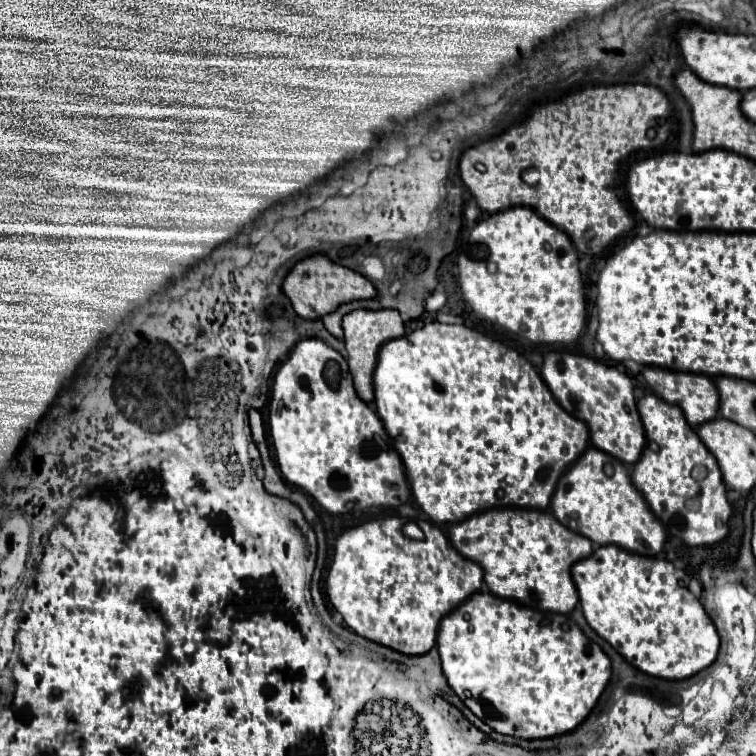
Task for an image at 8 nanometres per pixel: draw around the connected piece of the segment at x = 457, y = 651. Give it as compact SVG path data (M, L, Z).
M475 593L473 597L469 597L465 603L461 603L453 613L449 613L447 617L443 617L441 625L439 625L439 633L437 633L437 649L441 653L441 661L443 661L443 673L451 685L451 689L457 693L457 697L483 721L487 723L491 729L495 729L497 733L503 735L513 735L513 737L521 737L521 739L549 739L555 735L563 735L569 733L573 729L577 729L587 715L591 713L591 709L597 705L609 677L611 677L611 661L609 657L601 651L601 647L593 641L589 641L583 631L577 627L577 623L571 617L559 615L559 613L547 613L541 611L541 617L537 611L523 607L515 601L509 599L501 599L493 593Z

